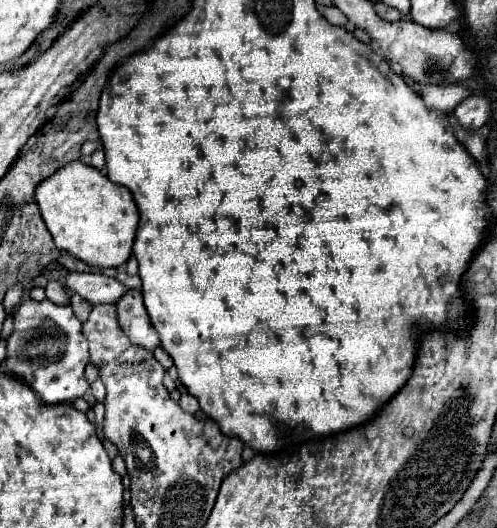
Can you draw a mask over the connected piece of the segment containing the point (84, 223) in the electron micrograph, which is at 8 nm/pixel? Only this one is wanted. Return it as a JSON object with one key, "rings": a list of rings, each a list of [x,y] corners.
{"rings":[[[75,160],[37,186],[37,204],[55,246],[89,266],[117,268],[131,256],[139,212],[125,186],[113,184],[101,170]]]}

